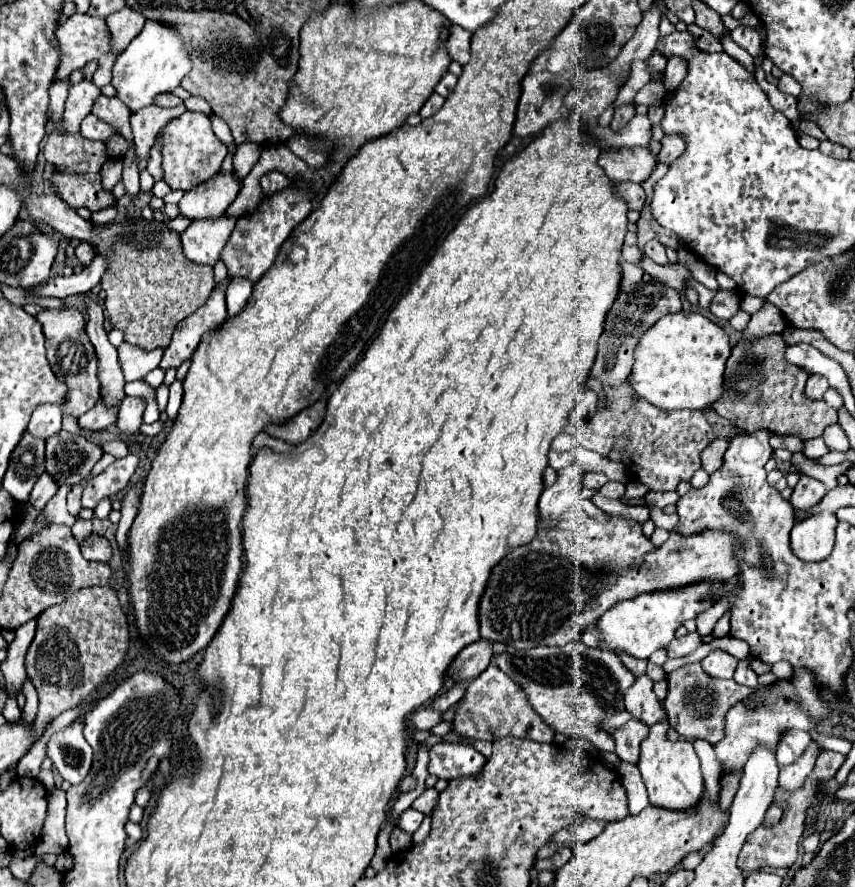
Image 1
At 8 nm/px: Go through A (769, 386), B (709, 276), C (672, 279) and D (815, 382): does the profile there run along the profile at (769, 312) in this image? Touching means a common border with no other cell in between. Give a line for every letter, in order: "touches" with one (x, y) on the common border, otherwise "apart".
A: touches (761, 336)
B: apart
C: apart
D: apart

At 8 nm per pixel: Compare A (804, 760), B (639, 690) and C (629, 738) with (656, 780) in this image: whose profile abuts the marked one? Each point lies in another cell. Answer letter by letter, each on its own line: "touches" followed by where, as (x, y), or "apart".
A: apart
B: touches (658, 722)
C: touches (641, 743)

